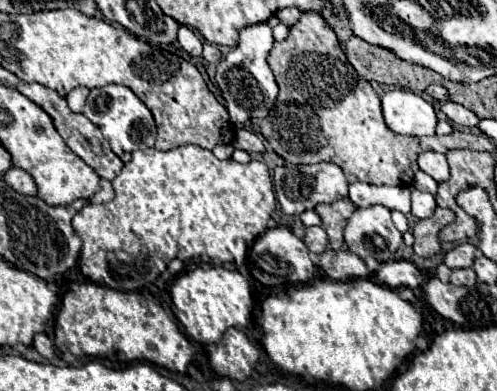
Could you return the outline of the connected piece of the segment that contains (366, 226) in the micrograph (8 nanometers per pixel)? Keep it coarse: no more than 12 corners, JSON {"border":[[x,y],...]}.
{"border":[[356,209],[344,231],[358,257],[390,261],[402,245],[390,211]]}

